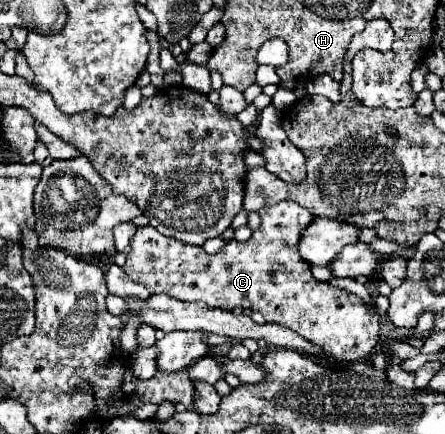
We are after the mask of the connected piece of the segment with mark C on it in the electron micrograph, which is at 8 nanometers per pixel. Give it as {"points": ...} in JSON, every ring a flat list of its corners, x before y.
{"points":[[280,202,276,206,260,208,258,210,262,224,254,230,252,238,248,242,228,242,218,254,206,254,202,246,190,246,178,240,172,240,168,236,162,236,152,226,142,226,136,230,132,238,132,250,126,258,124,272,132,282,138,282,146,286,152,294,168,294,176,300,202,300,212,308,228,308,234,310,236,306,242,306,244,310,260,312,266,322,280,324,284,328,294,330,310,344,318,344,318,350,326,356,332,356,336,360,368,360,372,350,378,344,380,336,380,316,376,314,374,306,368,302,362,304,360,298,352,296,350,292,330,286,326,282,316,282,310,274,310,266,300,260,298,254,298,242,300,232,310,224,314,218,306,208,298,206,296,202]]}

